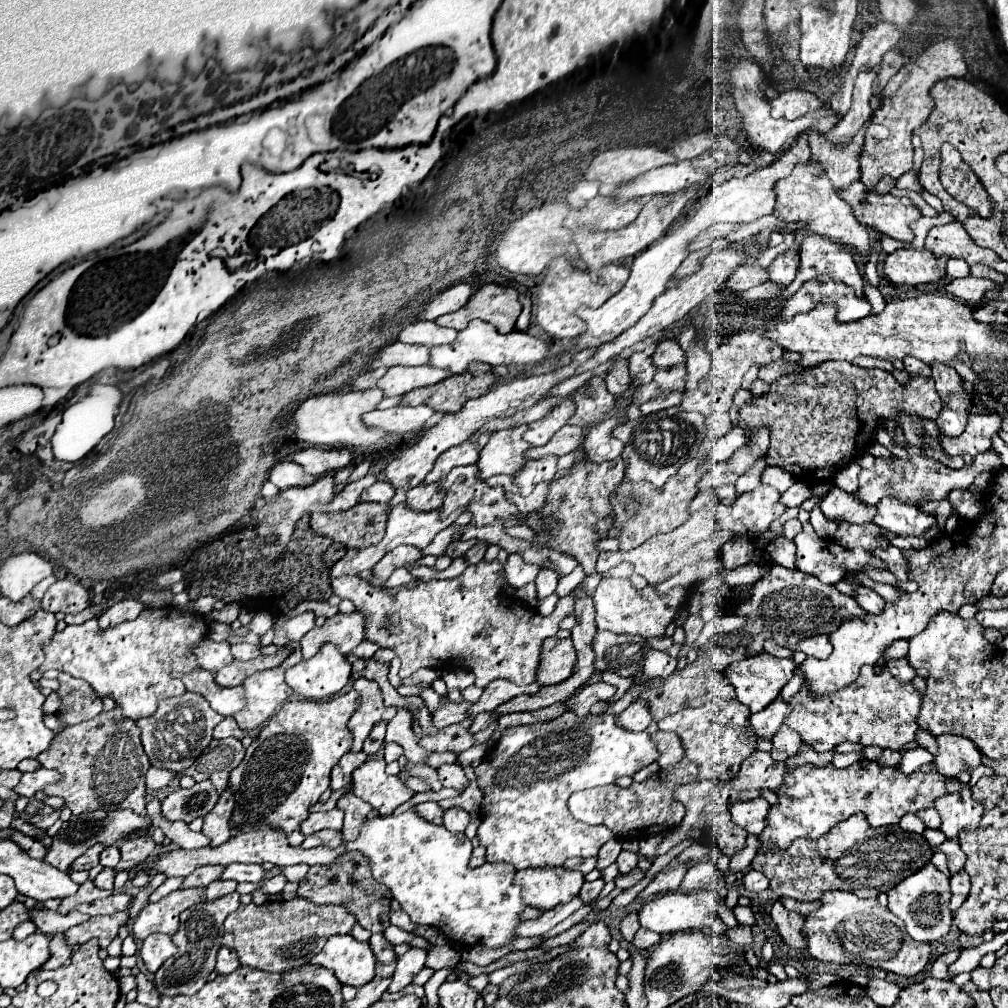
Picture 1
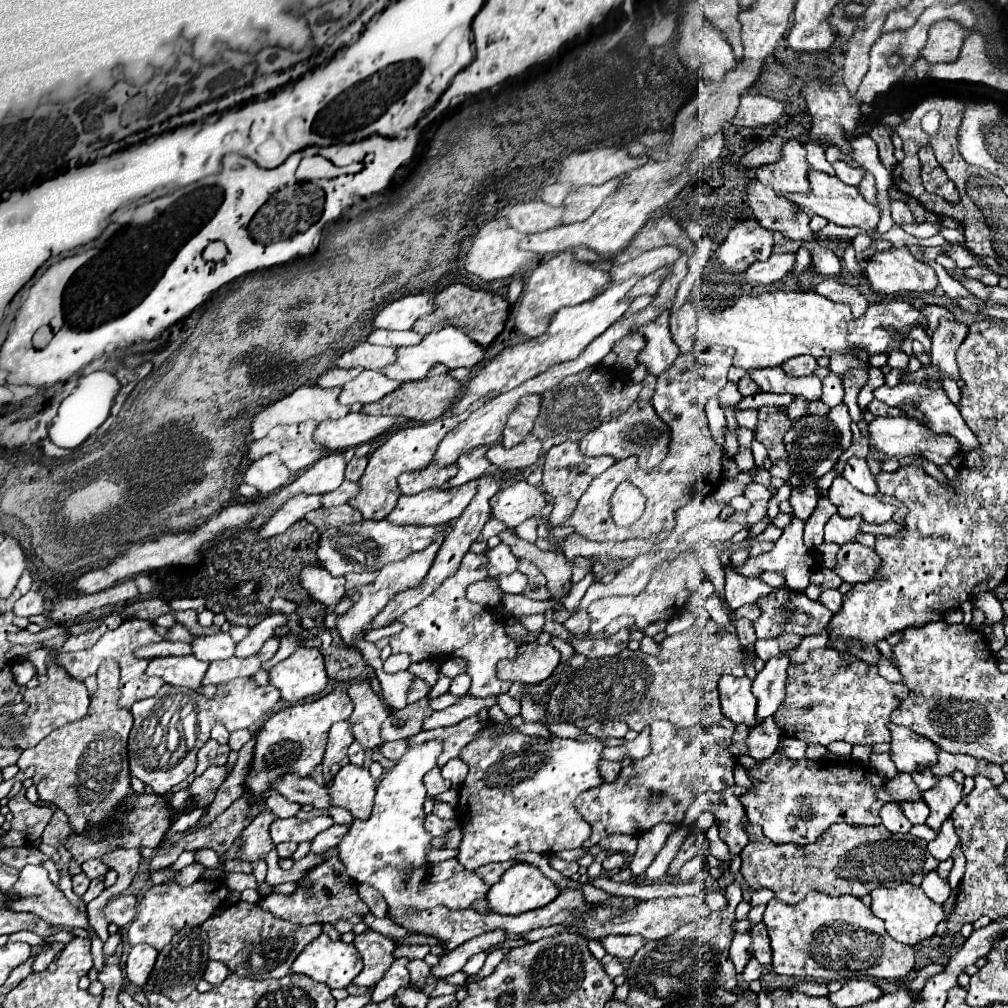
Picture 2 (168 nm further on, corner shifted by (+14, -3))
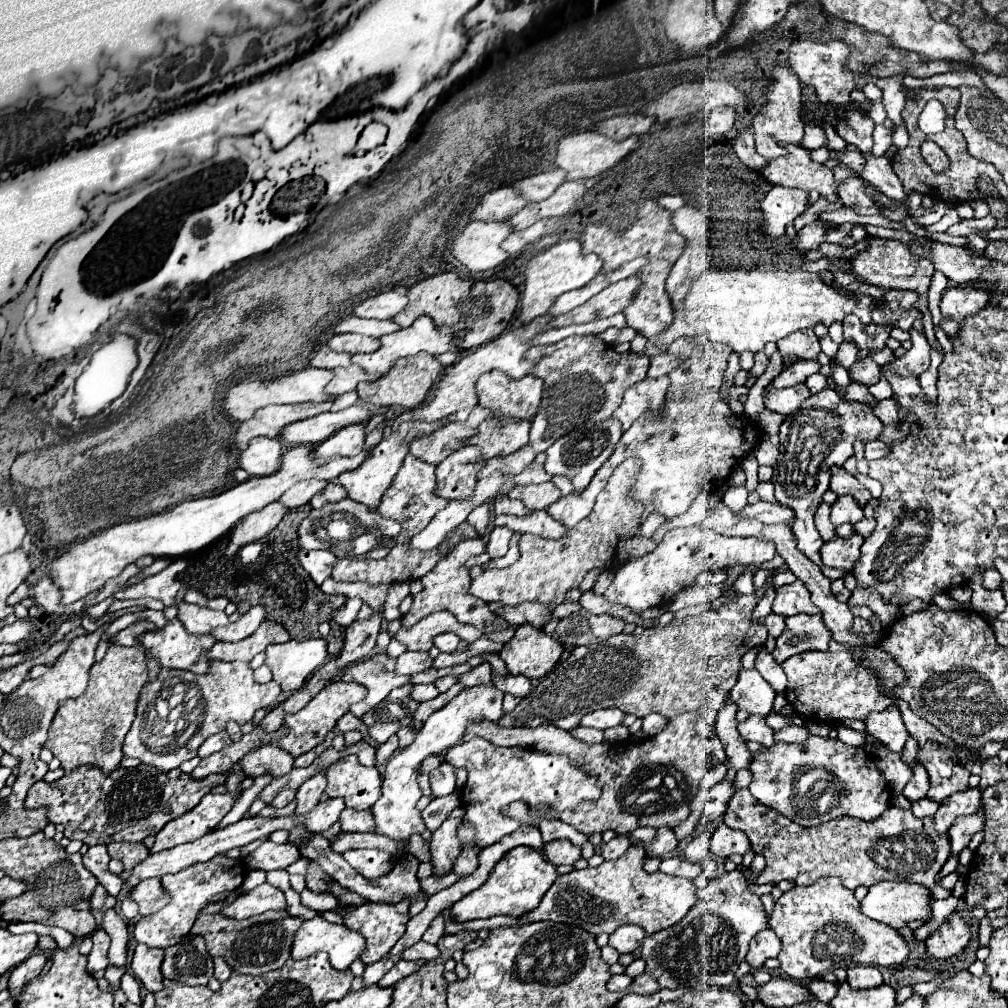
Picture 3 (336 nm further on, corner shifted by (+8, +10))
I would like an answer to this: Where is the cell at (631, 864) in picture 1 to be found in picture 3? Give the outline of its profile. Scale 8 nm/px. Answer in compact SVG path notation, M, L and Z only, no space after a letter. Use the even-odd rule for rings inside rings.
M616 836L610 842L602 842L600 846L600 854L604 860L616 860L620 858L630 846L630 838L628 836Z

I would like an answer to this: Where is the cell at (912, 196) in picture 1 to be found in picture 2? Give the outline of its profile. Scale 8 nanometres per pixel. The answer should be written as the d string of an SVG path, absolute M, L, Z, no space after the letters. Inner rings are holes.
M870 173L864 175L864 179L862 179L862 183L858 185L858 189L860 189L860 193L864 195L864 199L866 199L868 203L872 203L872 205L878 203L878 199L876 199L876 183L874 183L874 177L872 177Z

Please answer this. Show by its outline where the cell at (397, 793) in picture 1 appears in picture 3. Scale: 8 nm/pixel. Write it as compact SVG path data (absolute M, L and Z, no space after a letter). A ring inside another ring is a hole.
M344 756L326 770L326 794L344 798L348 808L368 810L380 798L380 772L374 766L362 766L356 756Z

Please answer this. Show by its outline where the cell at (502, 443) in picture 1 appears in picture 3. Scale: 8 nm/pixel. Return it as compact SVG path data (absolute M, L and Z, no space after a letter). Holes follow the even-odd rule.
M462 448L452 452L436 466L436 494L446 500L470 500L476 476L484 462L476 462L478 448Z

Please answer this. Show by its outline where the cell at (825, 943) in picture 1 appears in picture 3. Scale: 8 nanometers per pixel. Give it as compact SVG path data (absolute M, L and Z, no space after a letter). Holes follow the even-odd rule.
M822 878L810 886L796 886L784 892L772 910L770 928L782 942L782 952L778 954L780 968L794 980L822 978L840 966L900 964L910 952L906 940L894 928L866 920L866 916L858 912L854 892L844 888L838 878Z

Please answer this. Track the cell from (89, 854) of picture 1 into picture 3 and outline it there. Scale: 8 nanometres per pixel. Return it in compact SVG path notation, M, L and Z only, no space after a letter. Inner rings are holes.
M138 764L134 770L118 766L114 772L102 772L96 766L78 766L56 782L36 782L28 790L26 808L46 808L48 822L62 824L68 840L80 840L86 846L108 844L112 840L142 842L146 836L158 834L170 820L192 810L202 796L224 784L228 774L210 774L194 780L180 768L160 772L148 764Z

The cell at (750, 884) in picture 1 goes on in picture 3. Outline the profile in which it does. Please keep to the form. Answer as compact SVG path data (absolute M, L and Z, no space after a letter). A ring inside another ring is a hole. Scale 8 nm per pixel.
M740 870L724 872L722 876L710 880L710 884L706 886L706 892L710 892L710 898L698 900L682 922L654 936L646 936L642 942L642 958L646 962L646 972L654 980L658 980L660 988L678 988L678 986L696 984L696 982L708 982L712 986L734 984L734 972L738 970L738 964L744 962L750 940L760 930L768 928L768 914L764 910L764 904L756 894L750 892L748 882Z

